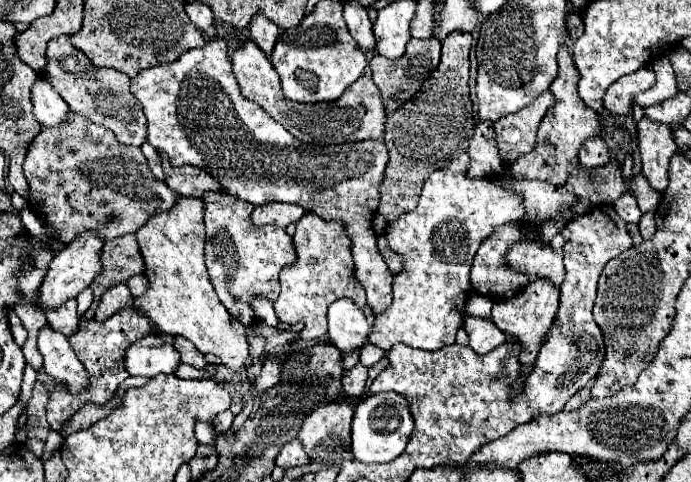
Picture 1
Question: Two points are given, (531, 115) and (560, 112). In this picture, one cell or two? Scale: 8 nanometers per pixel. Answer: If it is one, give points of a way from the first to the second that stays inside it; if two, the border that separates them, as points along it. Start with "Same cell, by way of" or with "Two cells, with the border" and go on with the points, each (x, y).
Two cells, with the border (508, 168), (519, 155), (532, 151), (532, 148), (534, 148), (539, 123), (545, 116), (545, 113), (556, 103), (553, 93), (549, 90)

